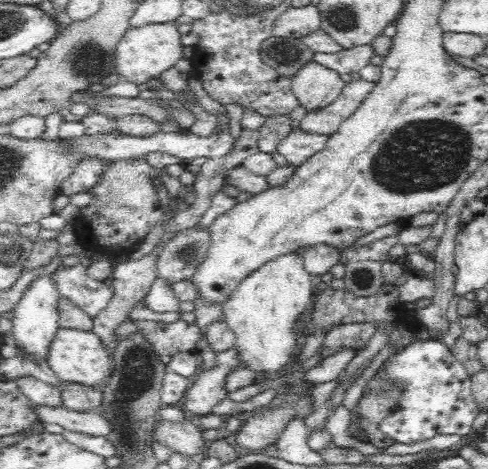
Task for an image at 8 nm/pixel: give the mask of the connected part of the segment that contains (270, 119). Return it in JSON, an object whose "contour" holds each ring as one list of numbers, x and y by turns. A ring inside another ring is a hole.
{"contour":[[267,115,265,123,258,130,258,150,261,153,271,154,277,150,279,143,293,131,293,119,287,115]]}

